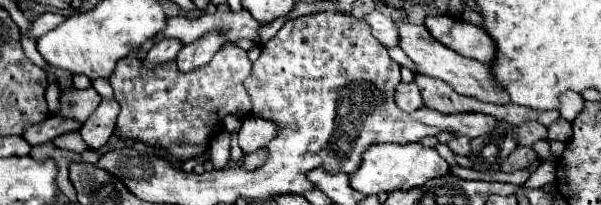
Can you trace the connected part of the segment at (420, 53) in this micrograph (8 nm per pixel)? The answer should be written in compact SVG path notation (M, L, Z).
M395 22L395 24L399 28L399 48L413 60L417 74L439 78L439 80L447 82L457 94L473 96L481 102L495 102L495 104L509 102L507 92L495 84L489 64L483 64L483 62L477 62L471 58L463 58L461 54L453 52L451 48L443 46L441 42L435 42L435 38L427 32L425 26L415 26L415 24L407 24L407 22Z

